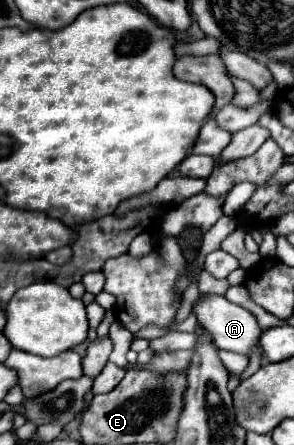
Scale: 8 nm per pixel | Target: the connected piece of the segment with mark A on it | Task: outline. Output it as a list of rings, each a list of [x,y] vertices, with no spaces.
[[[203,294],[193,304],[193,312],[197,316],[197,326],[203,326],[203,330],[207,330],[207,334],[211,334],[211,340],[215,342],[217,348],[223,348],[223,350],[229,350],[229,352],[237,352],[237,354],[249,354],[251,348],[259,344],[261,328],[259,328],[255,316],[249,310],[229,302],[225,296]]]

